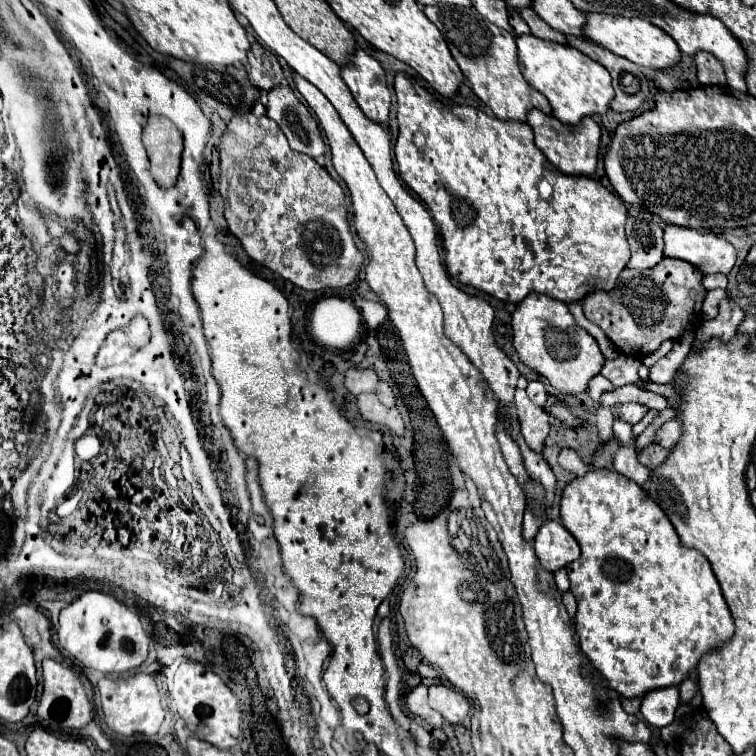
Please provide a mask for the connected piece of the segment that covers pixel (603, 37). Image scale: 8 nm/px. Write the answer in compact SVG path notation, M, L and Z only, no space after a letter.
M586 14L584 36L592 42L608 48L610 52L642 66L642 68L668 68L680 60L678 44L662 32L658 26L650 24L642 18L622 18L622 16L608 16L608 14Z

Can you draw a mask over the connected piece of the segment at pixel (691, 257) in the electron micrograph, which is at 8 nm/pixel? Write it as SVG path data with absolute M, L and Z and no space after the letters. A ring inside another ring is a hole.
M682 226L664 228L664 256L694 264L702 272L728 274L736 262L736 250L722 236Z

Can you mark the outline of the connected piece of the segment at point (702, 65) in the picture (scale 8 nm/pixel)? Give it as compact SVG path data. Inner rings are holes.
M698 52L694 56L698 68L698 82L700 86L722 86L726 84L726 74L722 62L710 52Z

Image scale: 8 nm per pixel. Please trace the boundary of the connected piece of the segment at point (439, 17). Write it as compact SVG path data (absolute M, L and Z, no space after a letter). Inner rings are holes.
M426 6L424 14L438 26L456 64L468 78L472 90L486 106L492 108L496 118L526 122L526 114L532 108L550 114L550 102L540 92L534 92L534 88L530 88L530 84L526 84L524 76L520 74L520 64L516 58L516 40L510 32L482 18L476 8Z

